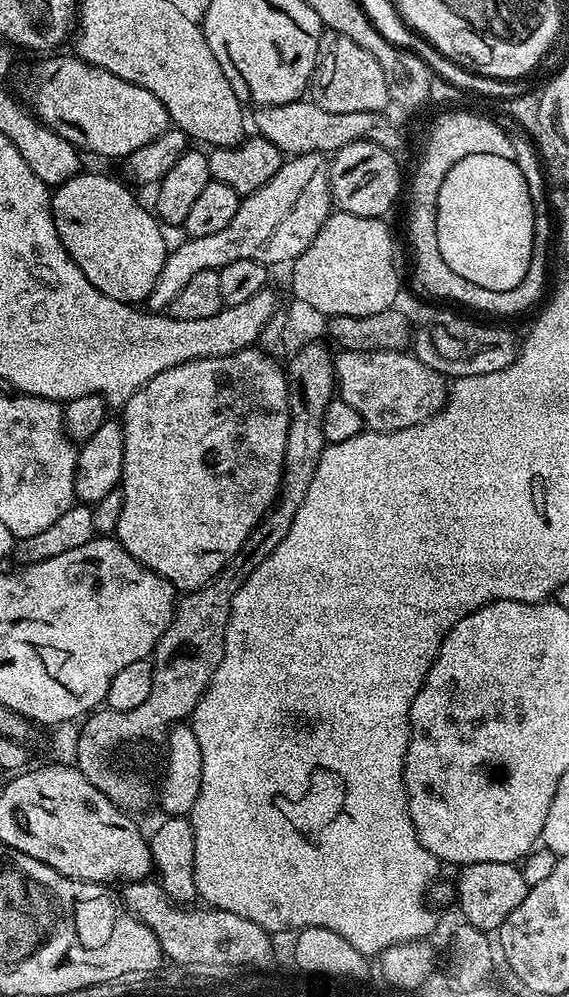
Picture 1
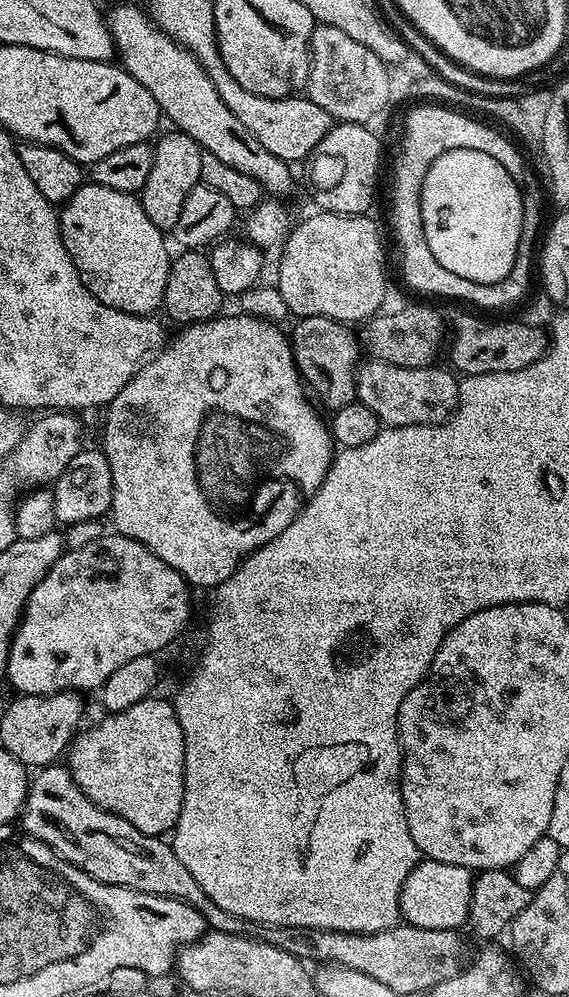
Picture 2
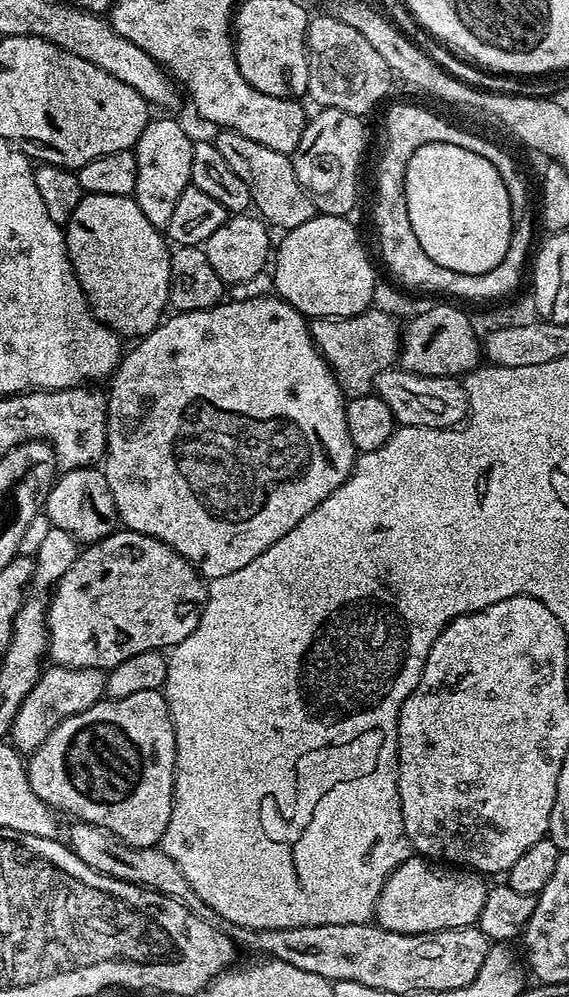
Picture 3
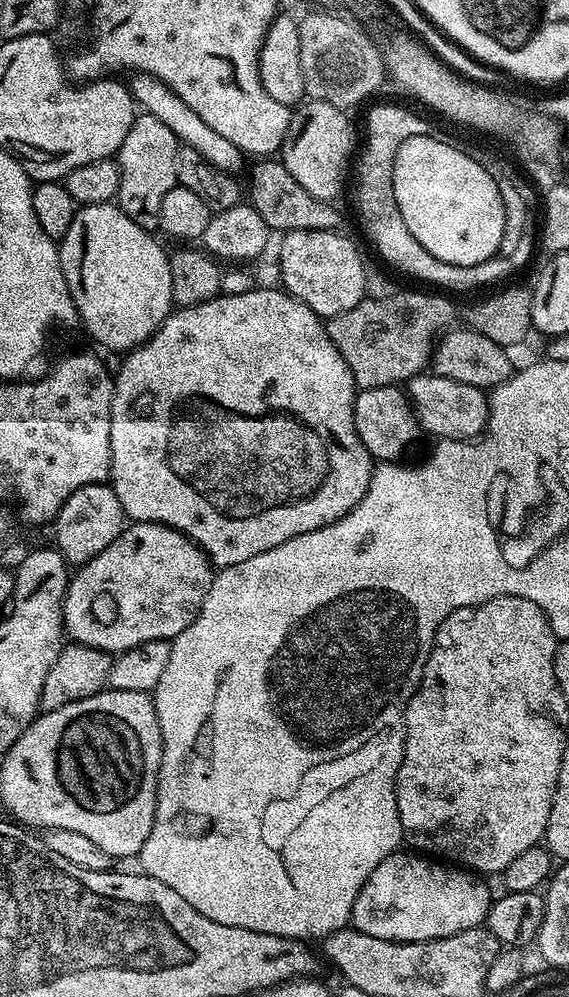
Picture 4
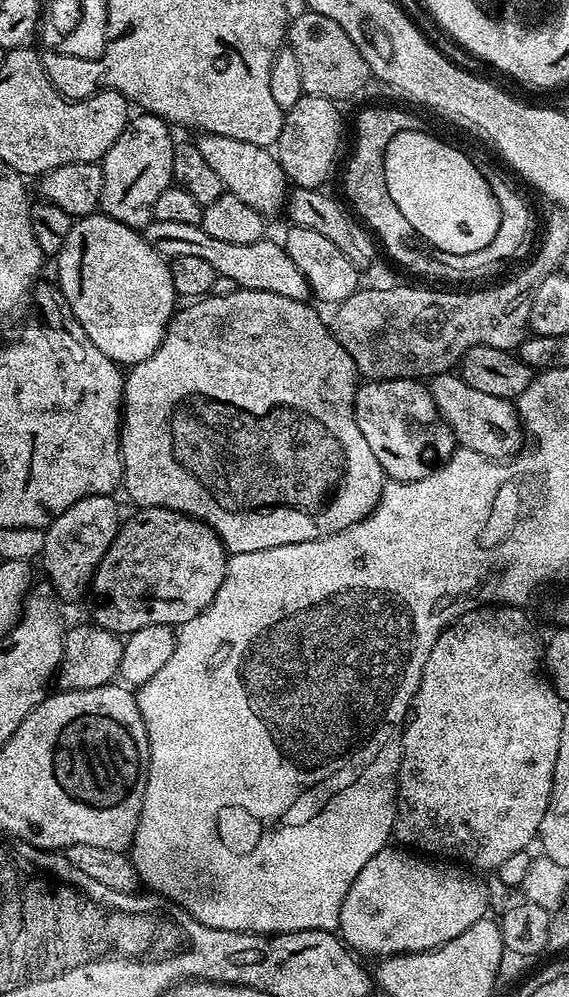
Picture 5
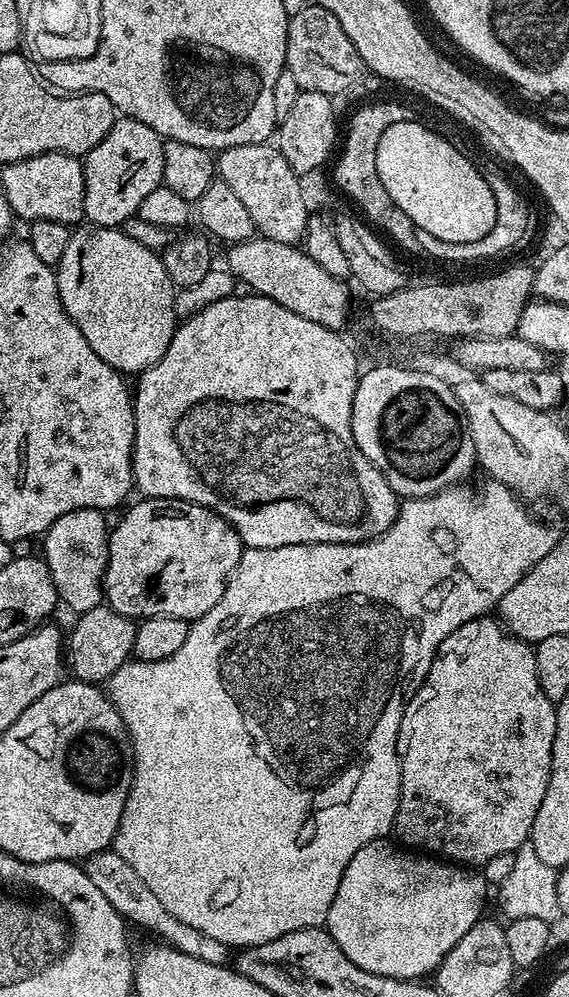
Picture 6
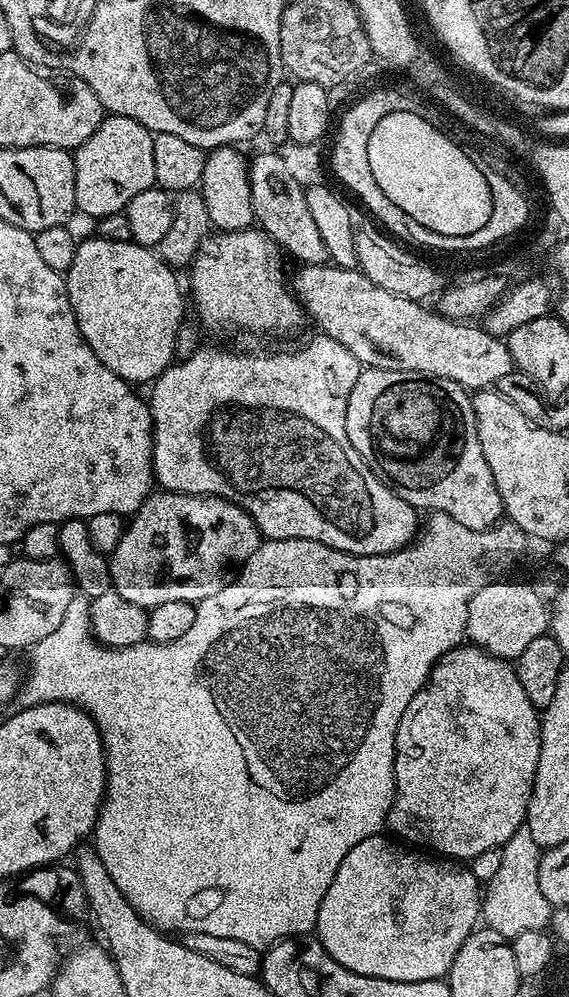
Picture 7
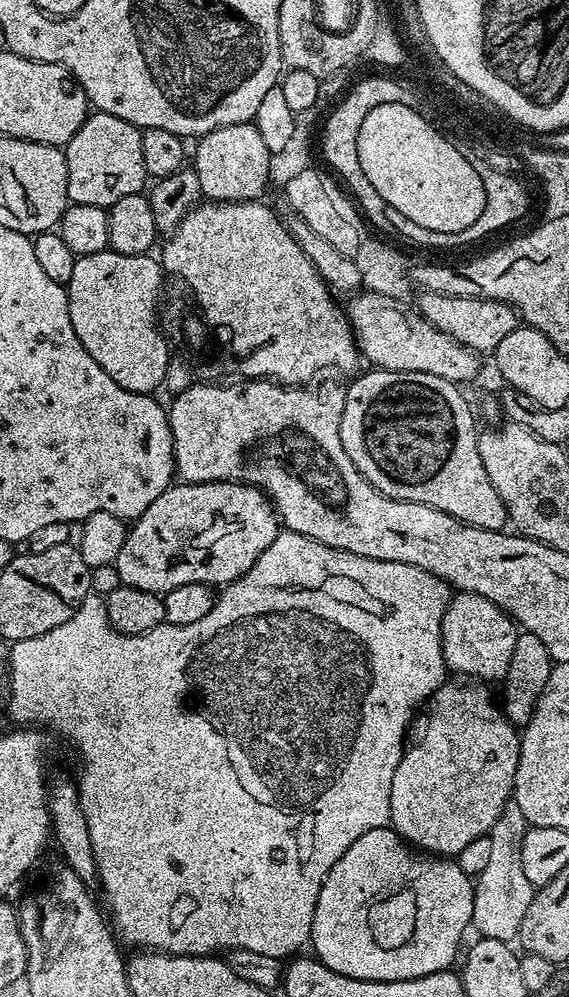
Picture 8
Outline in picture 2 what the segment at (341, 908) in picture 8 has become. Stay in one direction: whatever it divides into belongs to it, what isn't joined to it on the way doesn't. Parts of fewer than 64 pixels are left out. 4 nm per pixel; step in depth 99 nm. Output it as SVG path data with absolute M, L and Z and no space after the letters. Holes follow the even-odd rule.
M427 858L410 870L400 895L400 912L407 923L426 930L463 929L472 898L473 869Z

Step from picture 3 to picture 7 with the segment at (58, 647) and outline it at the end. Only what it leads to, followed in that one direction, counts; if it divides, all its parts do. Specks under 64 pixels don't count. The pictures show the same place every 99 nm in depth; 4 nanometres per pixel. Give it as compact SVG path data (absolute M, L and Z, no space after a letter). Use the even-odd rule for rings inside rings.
M156 490L127 524L128 529L121 534L112 556L110 552L112 587L122 594L122 598L134 602L134 606L149 610L166 602L190 602L197 605L201 600L210 598L210 594L218 594L234 570L245 564L262 542L258 526L250 514L217 496L187 496L185 492Z

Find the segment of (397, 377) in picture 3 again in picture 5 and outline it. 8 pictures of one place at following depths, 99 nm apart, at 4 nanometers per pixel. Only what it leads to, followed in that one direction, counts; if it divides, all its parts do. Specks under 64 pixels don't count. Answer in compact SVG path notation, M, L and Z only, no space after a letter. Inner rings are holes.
M452 372L431 377L430 387L432 397L436 399L436 409L463 447L472 448L491 460L507 460L525 447L526 433L513 401L494 398L494 394L482 394L482 390L466 386L464 379Z

